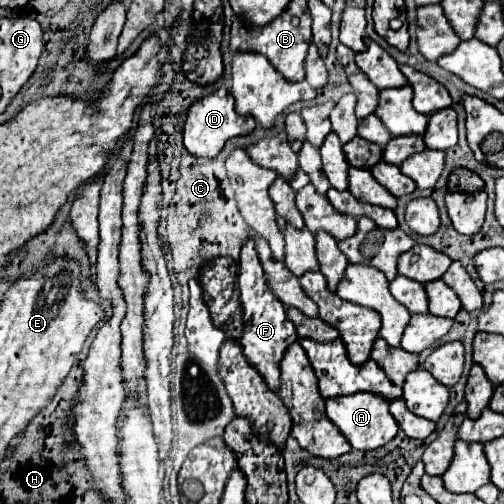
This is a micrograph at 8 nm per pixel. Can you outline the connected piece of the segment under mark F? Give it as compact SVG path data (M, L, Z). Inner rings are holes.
M252 239L244 241L244 245L242 245L238 271L240 271L238 287L240 287L242 307L244 307L244 335L240 339L240 345L242 345L246 359L258 369L258 373L264 377L264 381L270 385L270 389L278 391L278 387L280 387L280 361L284 357L284 349L290 347L298 339L296 327L286 317L284 305L270 291Z

